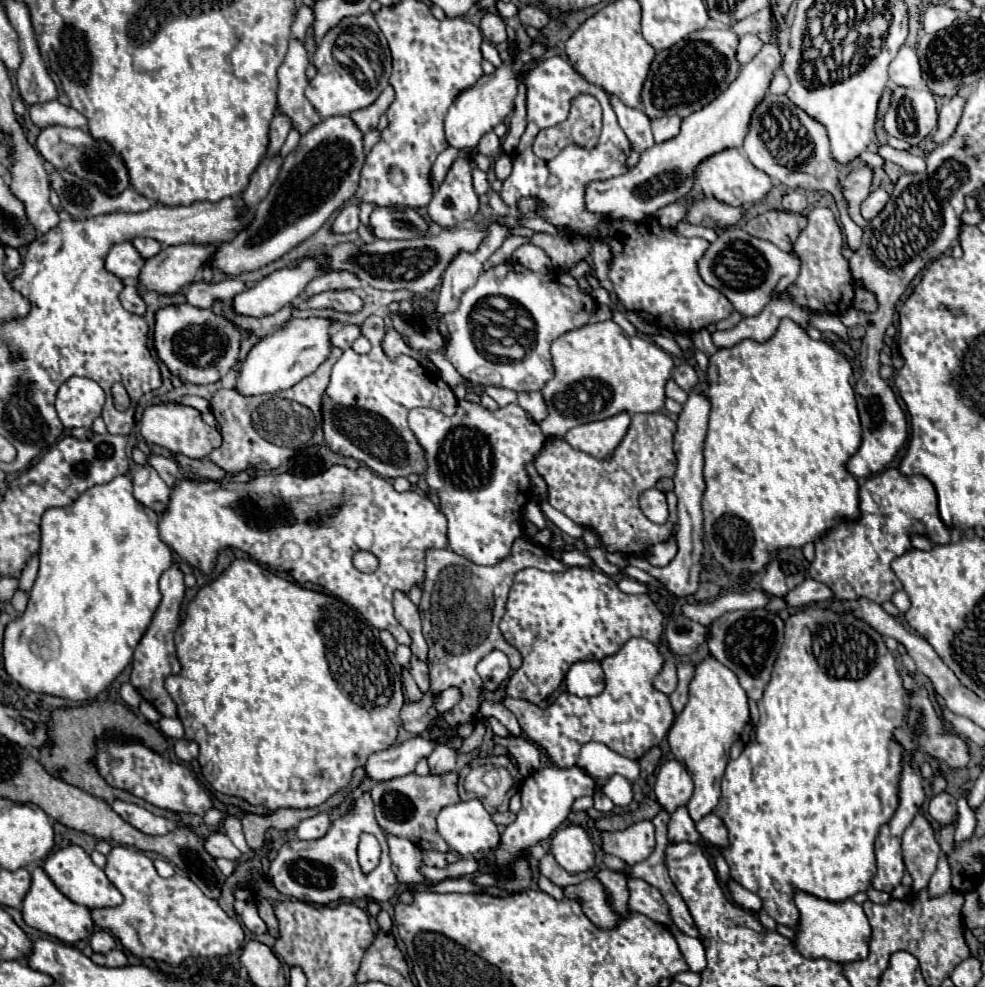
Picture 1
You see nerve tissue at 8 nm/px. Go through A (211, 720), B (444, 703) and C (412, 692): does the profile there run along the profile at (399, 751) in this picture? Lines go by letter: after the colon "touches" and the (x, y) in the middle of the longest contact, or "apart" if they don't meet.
A: touches (376, 752)
B: apart
C: apart

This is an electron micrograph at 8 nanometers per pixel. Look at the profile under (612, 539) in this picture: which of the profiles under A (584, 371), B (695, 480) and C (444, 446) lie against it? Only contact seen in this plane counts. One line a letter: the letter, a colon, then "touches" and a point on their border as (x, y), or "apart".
A: touches (646, 413)
B: touches (673, 449)
C: touches (540, 449)

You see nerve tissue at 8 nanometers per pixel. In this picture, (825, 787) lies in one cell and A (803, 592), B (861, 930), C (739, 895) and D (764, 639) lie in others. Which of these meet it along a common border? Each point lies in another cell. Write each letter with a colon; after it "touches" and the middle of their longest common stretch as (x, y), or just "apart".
A: touches (811, 605)
B: touches (812, 896)
C: touches (749, 890)
D: touches (774, 662)

